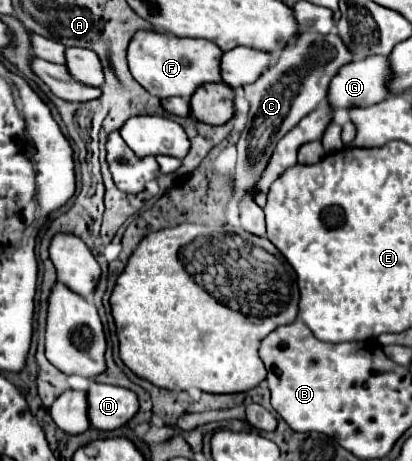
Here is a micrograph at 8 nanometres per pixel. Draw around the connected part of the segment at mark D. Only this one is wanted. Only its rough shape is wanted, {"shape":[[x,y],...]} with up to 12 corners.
{"shape":[[92,382],[88,418],[116,430],[138,410],[132,390]]}

